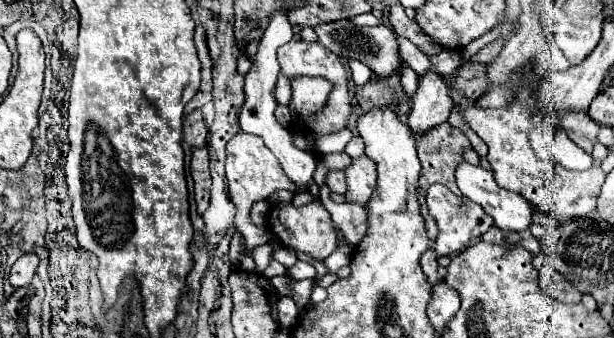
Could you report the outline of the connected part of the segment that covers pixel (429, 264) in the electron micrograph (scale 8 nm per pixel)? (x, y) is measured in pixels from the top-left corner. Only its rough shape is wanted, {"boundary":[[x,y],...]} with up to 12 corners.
{"boundary":[[427,249],[421,257],[423,273],[431,285],[441,279],[437,275],[437,255]]}

